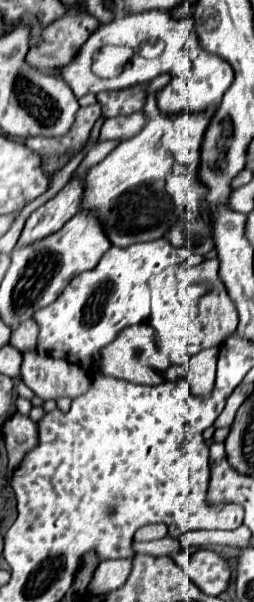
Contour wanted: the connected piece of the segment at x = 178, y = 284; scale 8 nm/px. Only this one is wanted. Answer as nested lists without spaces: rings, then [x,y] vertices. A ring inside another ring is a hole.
[[[208,258],[198,266],[178,264],[178,266],[162,268],[160,272],[156,272],[148,278],[148,288],[152,290],[150,324],[156,330],[158,348],[162,352],[170,354],[170,358],[176,364],[186,362],[190,356],[198,354],[204,348],[220,346],[226,336],[232,336],[236,332],[236,326],[238,326],[236,304],[230,300],[224,284],[218,278],[218,260],[216,258]],[[194,282],[208,282],[214,290],[208,292],[206,296],[202,296],[200,300],[192,302],[192,300],[188,300],[186,286],[190,286]]]

